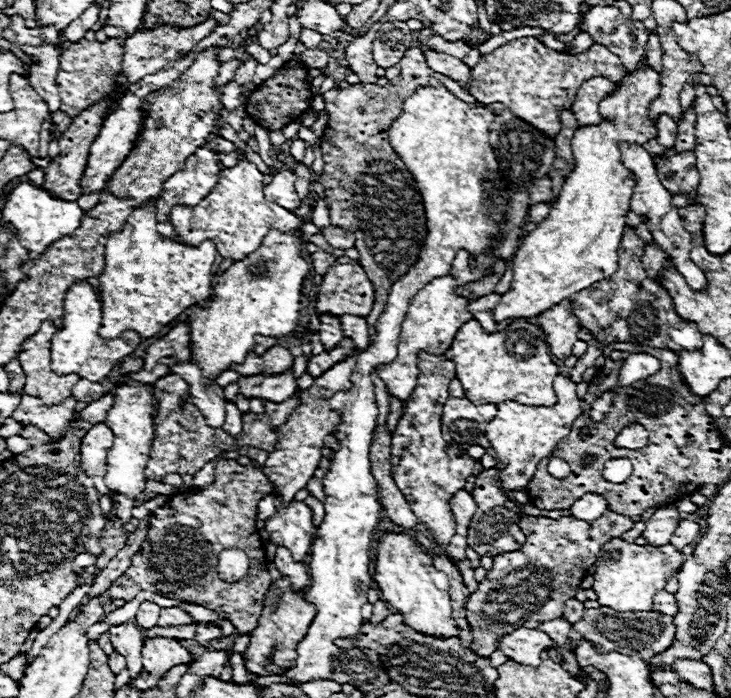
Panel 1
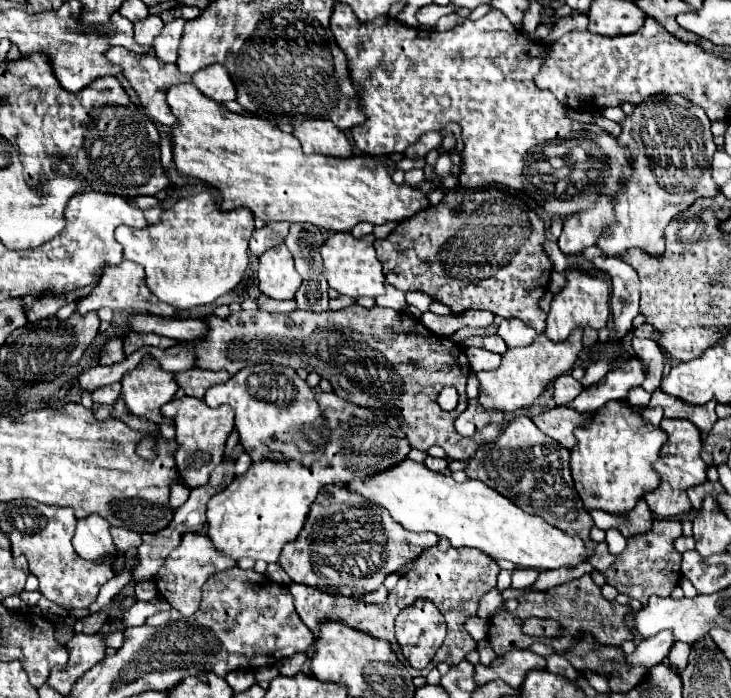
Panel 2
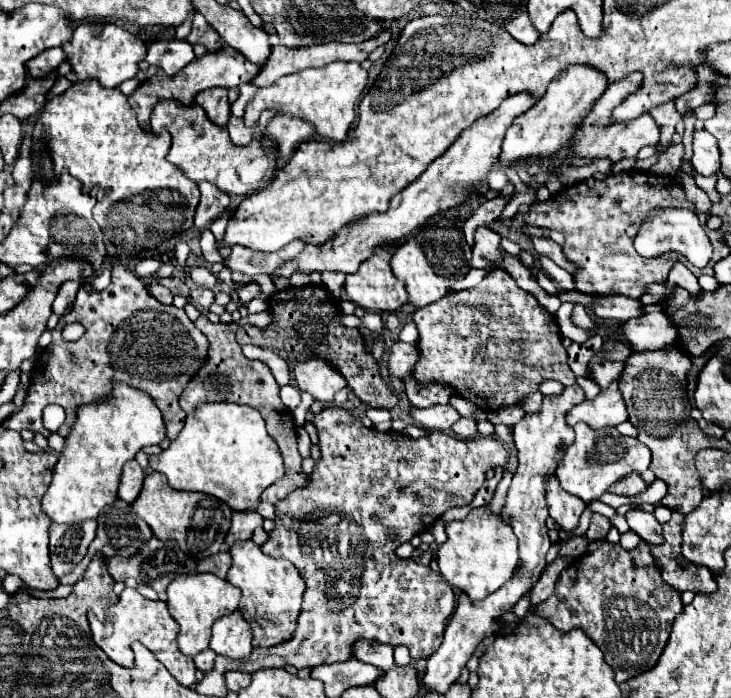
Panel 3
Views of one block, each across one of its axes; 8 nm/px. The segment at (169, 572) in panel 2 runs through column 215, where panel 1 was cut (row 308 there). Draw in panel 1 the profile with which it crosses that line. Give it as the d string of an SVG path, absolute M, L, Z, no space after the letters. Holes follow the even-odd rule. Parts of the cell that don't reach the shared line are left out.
M564 300L538 316L538 324L546 334L550 354L566 360L572 354L572 346L578 340L580 322L572 314L572 302Z

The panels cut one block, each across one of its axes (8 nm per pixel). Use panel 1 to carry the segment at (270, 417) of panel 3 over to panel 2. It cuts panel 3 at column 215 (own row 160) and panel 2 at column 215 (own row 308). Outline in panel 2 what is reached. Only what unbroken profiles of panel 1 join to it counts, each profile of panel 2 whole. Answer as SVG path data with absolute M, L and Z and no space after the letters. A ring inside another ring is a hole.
M194 368L188 372L178 372L176 380L180 384L180 388L184 388L186 396L194 396L194 398L202 398L204 392L214 386L214 384L222 384L228 380L228 372L210 372L210 370L202 370L202 368Z

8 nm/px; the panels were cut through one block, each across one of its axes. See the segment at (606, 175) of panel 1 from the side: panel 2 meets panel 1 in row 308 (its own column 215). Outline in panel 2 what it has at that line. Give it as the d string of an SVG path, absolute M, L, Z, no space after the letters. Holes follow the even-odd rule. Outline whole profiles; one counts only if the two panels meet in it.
M316 392L316 400L320 402L320 410L324 416L324 426L332 428L330 442L324 444L324 456L310 466L304 466L300 460L292 458L272 458L264 456L264 460L252 462L252 466L236 476L224 492L218 492L208 502L208 538L214 542L220 554L226 554L234 560L238 558L264 558L264 562L278 562L278 556L290 540L300 534L304 522L308 518L310 506L316 500L318 492L326 484L348 484L348 480L356 480L360 476L372 476L372 472L384 472L384 468L392 468L392 464L400 464L406 460L412 446L406 440L402 424L398 418L388 416L386 412L368 412L368 408L360 408L334 392Z

